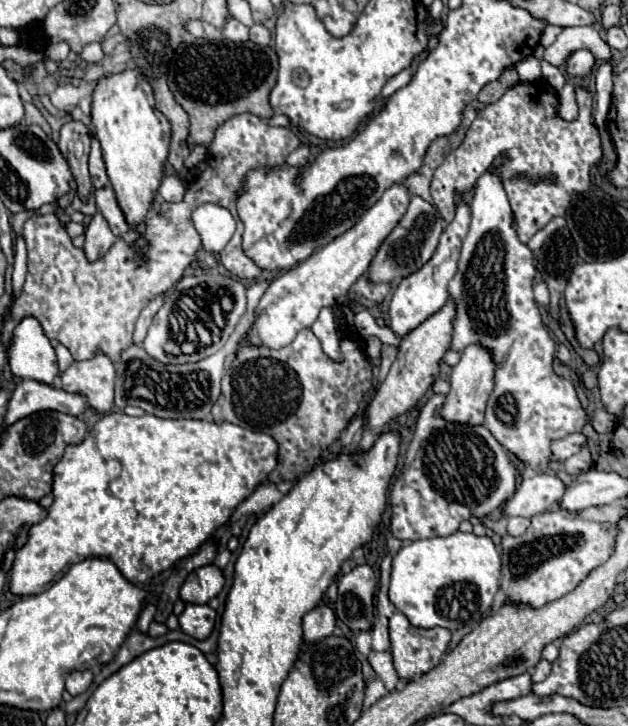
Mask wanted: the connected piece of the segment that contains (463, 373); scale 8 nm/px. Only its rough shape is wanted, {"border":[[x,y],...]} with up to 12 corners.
{"border":[[466,347],[452,367],[444,421],[482,425],[494,387],[492,357]]}

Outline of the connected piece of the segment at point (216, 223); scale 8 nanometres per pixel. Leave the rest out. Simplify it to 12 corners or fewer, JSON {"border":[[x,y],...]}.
{"border":[[200,205],[190,219],[204,249],[220,253],[236,229],[230,211]]}

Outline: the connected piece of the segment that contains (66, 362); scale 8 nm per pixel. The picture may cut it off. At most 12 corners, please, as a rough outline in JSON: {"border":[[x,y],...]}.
{"border":[[64,345],[56,347],[58,367],[66,371],[74,361]]}

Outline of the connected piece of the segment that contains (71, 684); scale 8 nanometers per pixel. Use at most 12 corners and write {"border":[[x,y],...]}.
{"border":[[72,671],[66,677],[70,695],[84,693],[92,683],[92,671]]}

